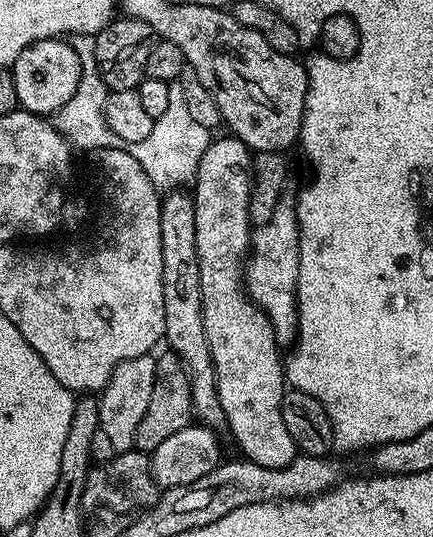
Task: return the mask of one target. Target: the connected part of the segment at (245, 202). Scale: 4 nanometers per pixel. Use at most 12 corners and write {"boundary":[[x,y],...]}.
{"boundary":[[214,137],[191,186],[203,332],[244,457],[299,456],[283,354],[245,291],[253,160]]}

